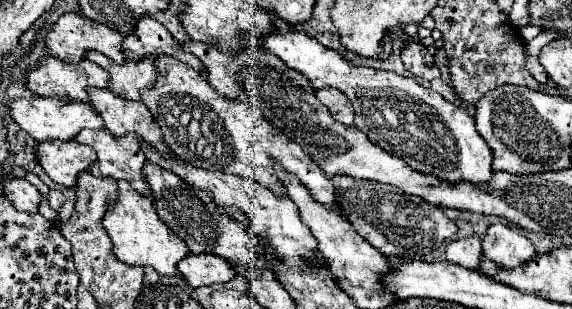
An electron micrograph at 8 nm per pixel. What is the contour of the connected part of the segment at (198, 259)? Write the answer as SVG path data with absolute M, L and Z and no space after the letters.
M212 253L188 255L178 263L180 275L190 283L190 287L202 287L212 283L226 283L236 277L232 265Z

